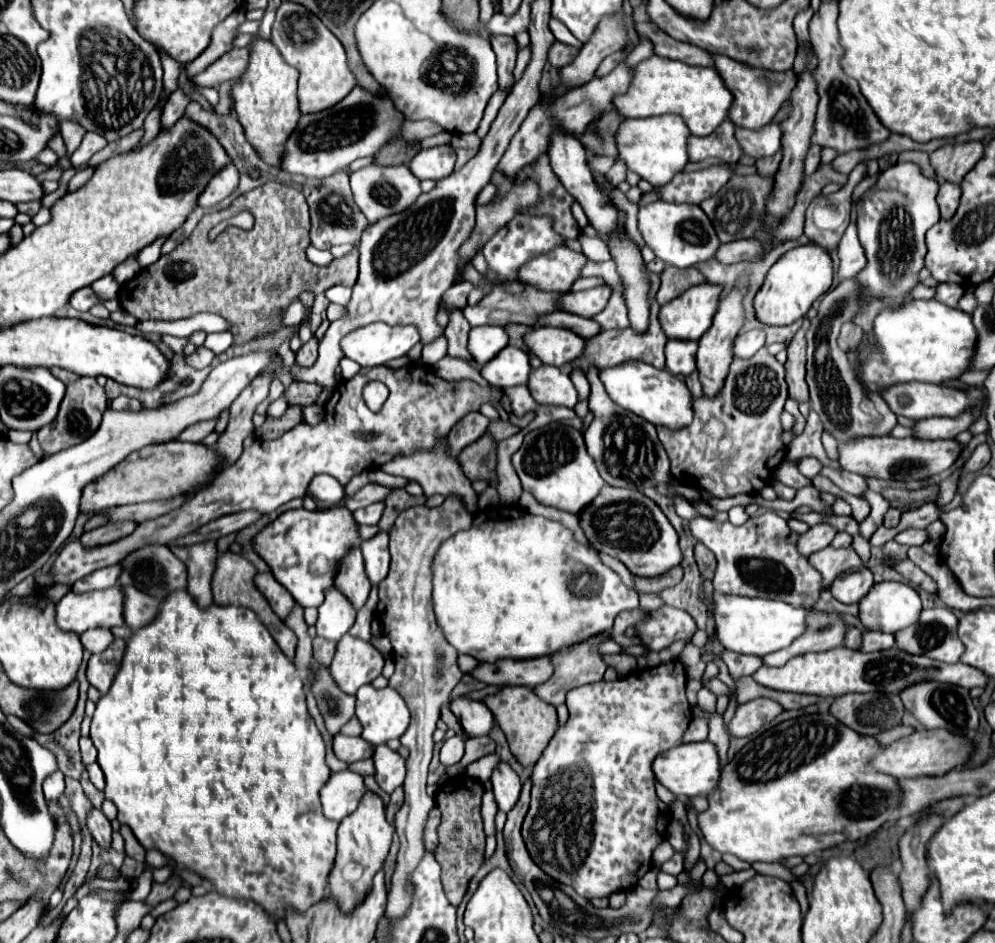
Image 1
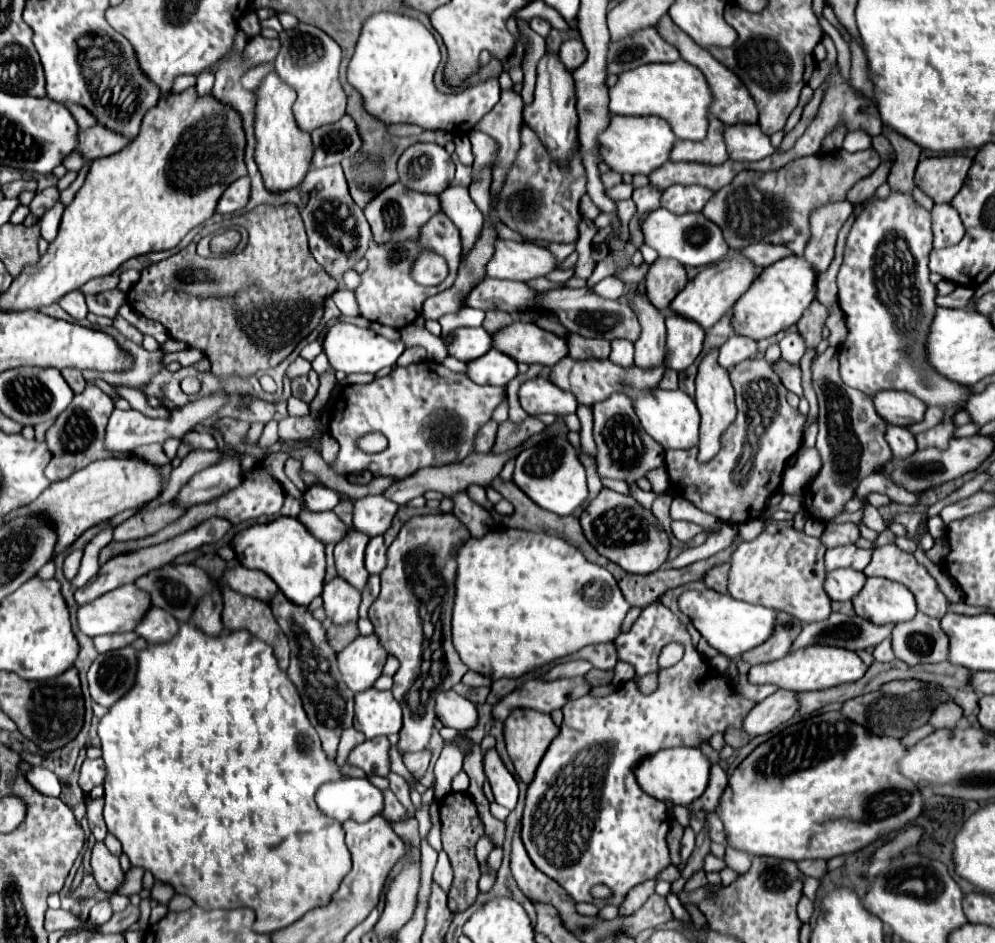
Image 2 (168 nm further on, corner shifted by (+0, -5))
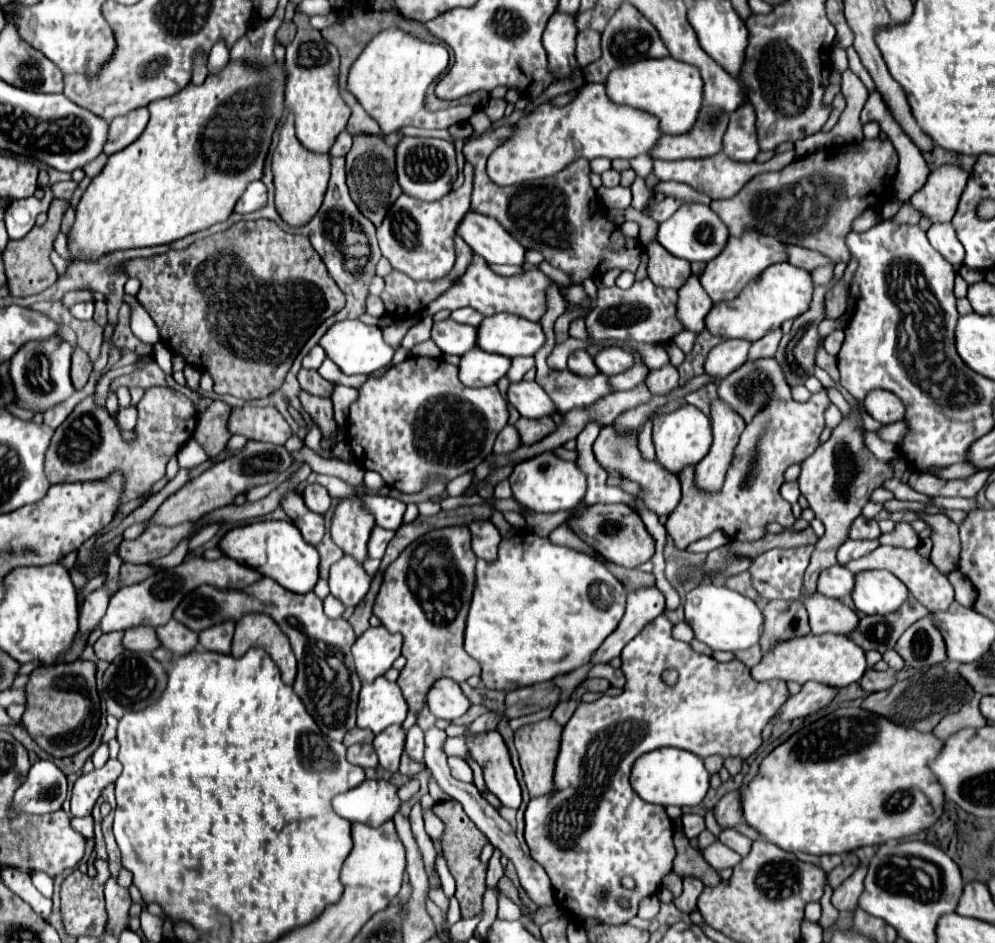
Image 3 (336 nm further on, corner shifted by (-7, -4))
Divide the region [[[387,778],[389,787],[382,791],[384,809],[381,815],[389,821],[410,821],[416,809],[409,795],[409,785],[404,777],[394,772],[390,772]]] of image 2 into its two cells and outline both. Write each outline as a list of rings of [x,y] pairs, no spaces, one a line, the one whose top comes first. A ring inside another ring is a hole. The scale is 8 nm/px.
[[[390,772],[387,778],[390,789],[394,791],[396,798],[398,798],[398,801],[400,801],[402,806],[404,806],[406,813],[404,821],[410,821],[410,818],[414,817],[416,809],[409,795],[409,785],[404,777],[400,776],[399,774],[395,774],[394,772]]]
[[[386,787],[383,791],[383,806],[381,813],[383,817],[389,821],[400,822],[404,820],[406,813],[402,803],[396,798],[394,791],[390,787]]]

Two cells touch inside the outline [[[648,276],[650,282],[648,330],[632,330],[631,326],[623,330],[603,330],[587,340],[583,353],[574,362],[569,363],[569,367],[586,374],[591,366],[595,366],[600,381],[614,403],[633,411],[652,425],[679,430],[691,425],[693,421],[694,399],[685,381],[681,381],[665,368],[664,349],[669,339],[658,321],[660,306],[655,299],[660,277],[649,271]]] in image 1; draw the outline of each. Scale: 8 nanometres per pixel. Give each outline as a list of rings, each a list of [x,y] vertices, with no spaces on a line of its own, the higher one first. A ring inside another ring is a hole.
[[[648,271],[650,290],[650,316],[649,328],[645,331],[632,330],[631,326],[623,330],[603,330],[598,335],[587,340],[587,345],[584,346],[583,353],[574,362],[569,363],[572,370],[579,370],[581,373],[586,374],[591,366],[599,371],[607,369],[608,367],[615,367],[627,361],[643,361],[652,365],[656,369],[665,368],[665,354],[664,349],[669,339],[665,336],[662,326],[658,321],[658,313],[660,306],[655,299],[660,285],[660,277],[656,273]]]
[[[627,361],[599,371],[600,381],[614,403],[633,411],[652,425],[679,430],[691,425],[694,417],[692,393],[685,381],[664,369],[656,369],[643,361]]]

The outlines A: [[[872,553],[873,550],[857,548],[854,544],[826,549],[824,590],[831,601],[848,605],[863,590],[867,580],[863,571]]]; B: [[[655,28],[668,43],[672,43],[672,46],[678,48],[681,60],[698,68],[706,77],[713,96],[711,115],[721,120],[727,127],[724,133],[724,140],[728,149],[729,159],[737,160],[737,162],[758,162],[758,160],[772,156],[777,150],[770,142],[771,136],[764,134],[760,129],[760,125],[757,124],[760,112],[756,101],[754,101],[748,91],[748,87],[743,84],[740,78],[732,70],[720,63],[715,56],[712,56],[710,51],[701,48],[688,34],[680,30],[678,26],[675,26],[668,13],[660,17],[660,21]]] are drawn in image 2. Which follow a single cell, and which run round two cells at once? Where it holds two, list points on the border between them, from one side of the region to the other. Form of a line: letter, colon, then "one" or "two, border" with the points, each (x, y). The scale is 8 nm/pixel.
A: two, border (862, 571), (851, 567), (843, 567), (827, 573)
B: two, border (756, 124), (736, 123), (727, 127)

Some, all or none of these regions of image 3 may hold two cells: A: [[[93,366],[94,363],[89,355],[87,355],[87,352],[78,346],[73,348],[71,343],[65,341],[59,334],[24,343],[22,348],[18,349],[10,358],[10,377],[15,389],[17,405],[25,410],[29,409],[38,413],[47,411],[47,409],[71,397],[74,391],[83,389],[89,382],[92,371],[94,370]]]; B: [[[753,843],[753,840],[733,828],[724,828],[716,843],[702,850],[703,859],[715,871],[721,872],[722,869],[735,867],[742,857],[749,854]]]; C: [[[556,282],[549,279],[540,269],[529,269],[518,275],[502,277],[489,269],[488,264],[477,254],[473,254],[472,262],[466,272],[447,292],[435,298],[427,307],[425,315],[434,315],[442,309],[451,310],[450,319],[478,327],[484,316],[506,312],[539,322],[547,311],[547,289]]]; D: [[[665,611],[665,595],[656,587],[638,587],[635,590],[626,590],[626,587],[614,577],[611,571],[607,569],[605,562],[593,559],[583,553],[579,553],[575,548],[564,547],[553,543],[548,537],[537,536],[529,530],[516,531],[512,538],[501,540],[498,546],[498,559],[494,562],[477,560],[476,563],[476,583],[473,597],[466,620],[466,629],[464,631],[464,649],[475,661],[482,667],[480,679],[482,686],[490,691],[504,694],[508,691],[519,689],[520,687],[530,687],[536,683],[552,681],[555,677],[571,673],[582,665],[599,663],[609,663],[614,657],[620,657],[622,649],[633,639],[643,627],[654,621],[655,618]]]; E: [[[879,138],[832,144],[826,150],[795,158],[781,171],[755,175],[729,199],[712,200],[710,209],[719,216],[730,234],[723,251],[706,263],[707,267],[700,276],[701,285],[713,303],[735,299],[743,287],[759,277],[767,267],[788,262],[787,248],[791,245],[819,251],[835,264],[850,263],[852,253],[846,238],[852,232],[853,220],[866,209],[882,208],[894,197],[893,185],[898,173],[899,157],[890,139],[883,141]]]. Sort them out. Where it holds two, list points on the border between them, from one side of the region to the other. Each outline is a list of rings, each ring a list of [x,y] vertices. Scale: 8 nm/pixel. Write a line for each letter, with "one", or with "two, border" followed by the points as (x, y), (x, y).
A: two, border (74, 348), (71, 353), (69, 375), (72, 386), (76, 389)
B: two, border (717, 840), (726, 844), (740, 858)
C: two, border (451, 311), (455, 308), (469, 306), (484, 315)
D: two, border (628, 590), (622, 617), (592, 655), (590, 663)
E: two, border (730, 236), (738, 236), (745, 228), (752, 227), (764, 234), (777, 237), (787, 246)

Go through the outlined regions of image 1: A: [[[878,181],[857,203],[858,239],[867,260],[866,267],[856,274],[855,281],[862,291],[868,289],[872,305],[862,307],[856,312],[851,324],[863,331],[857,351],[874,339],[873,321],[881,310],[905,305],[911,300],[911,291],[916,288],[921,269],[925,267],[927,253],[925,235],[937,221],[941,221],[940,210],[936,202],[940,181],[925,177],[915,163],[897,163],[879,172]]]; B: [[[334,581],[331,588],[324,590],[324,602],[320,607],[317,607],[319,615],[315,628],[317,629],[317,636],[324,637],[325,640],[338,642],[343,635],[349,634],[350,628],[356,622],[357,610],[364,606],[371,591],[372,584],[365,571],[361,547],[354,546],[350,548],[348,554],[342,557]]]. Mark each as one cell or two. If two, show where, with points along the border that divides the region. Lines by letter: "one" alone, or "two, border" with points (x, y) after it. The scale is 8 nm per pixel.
A: one
B: two, border (333, 585), (346, 597), (357, 609)

